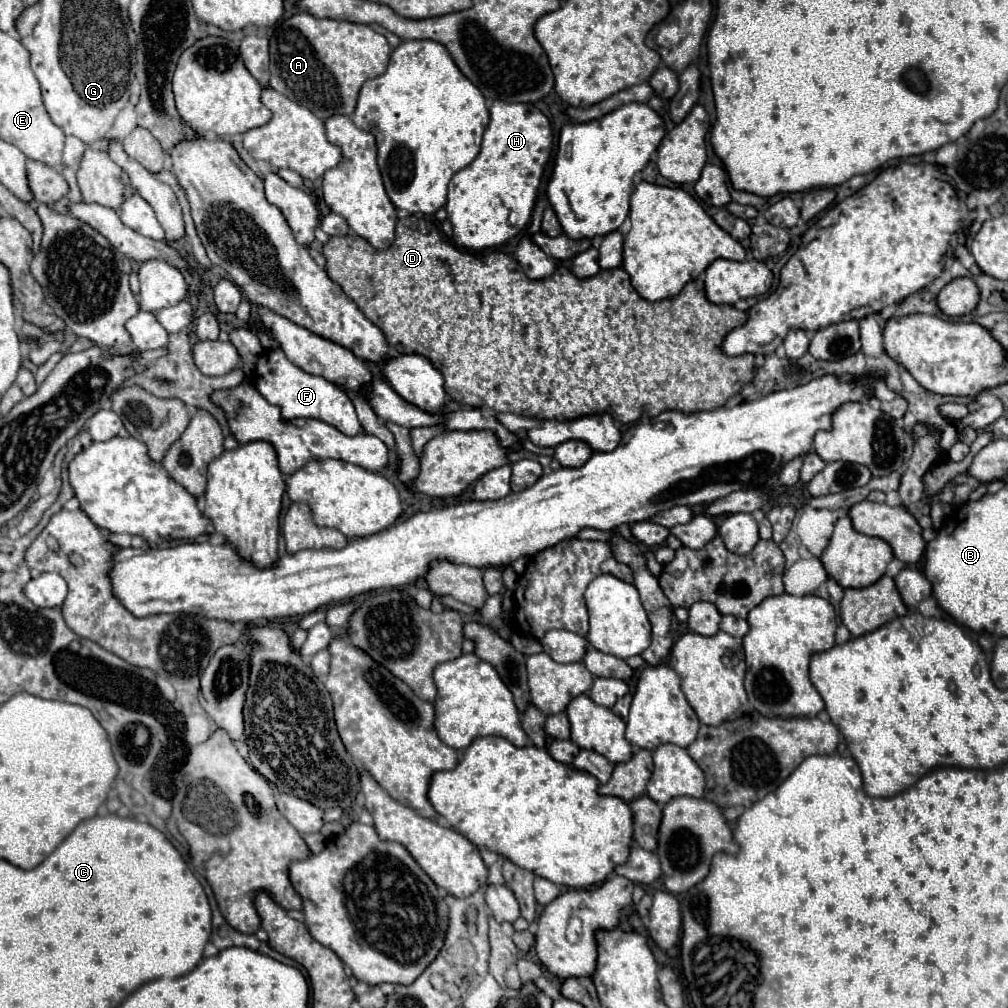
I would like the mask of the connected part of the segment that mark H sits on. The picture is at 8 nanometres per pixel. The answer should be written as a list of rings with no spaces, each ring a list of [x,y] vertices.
[[[494,100],[482,150],[474,164],[454,174],[448,184],[446,212],[454,230],[454,244],[464,250],[500,246],[531,220],[544,168],[552,156],[550,120],[534,104]]]

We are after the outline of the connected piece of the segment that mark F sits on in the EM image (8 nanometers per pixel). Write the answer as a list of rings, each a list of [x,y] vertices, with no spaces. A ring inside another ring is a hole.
[[[270,350],[270,352],[266,352],[258,358],[254,386],[270,404],[280,406],[282,416],[286,420],[292,420],[292,418],[318,418],[322,422],[332,424],[334,428],[338,428],[346,436],[356,436],[358,432],[362,432],[362,426],[358,422],[354,404],[348,398],[348,394],[344,390],[340,390],[336,384],[326,382],[320,376],[306,374],[304,370],[294,366],[282,350]]]

